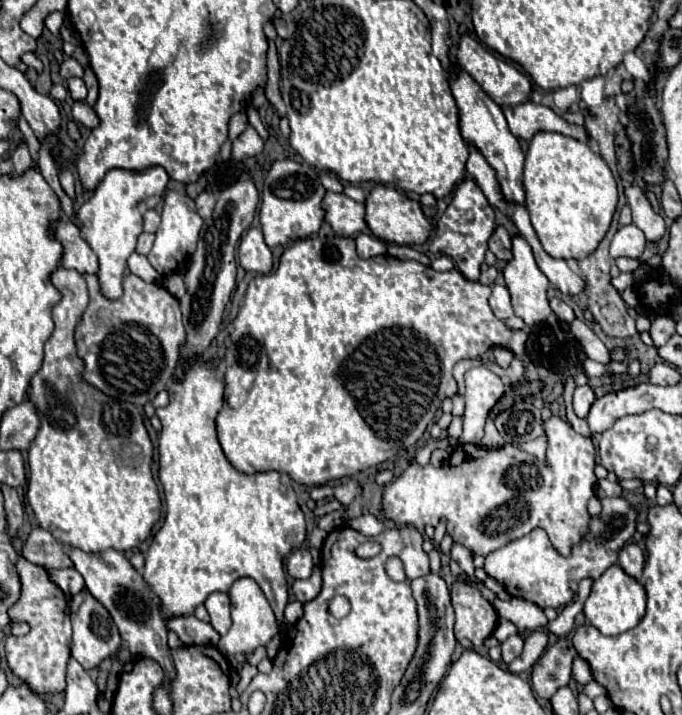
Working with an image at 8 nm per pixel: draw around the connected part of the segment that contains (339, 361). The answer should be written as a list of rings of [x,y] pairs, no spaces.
[[[306,237],[294,241],[288,249],[284,249],[280,265],[274,273],[256,275],[250,281],[246,301],[240,307],[238,317],[234,319],[232,347],[228,347],[226,351],[224,407],[216,417],[218,441],[224,449],[224,455],[242,473],[258,473],[274,469],[278,473],[288,473],[296,483],[316,487],[326,485],[332,479],[356,475],[368,467],[380,465],[386,459],[394,457],[400,449],[416,445],[416,441],[426,431],[428,423],[434,419],[434,413],[440,409],[442,401],[446,397],[456,395],[456,381],[452,377],[452,369],[458,361],[478,359],[492,347],[510,349],[516,359],[524,359],[526,355],[532,353],[530,335],[518,329],[510,329],[502,319],[498,319],[488,305],[488,297],[490,297],[488,285],[464,279],[464,275],[458,269],[440,273],[418,261],[400,261],[390,255],[362,259],[358,257],[354,249],[354,239],[350,237],[334,237],[334,239]]]

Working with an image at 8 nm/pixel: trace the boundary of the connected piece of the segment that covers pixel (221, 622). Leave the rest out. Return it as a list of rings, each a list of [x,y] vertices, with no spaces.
[[[214,591],[208,595],[206,599],[206,609],[210,613],[210,625],[220,633],[228,633],[232,621],[230,621],[230,597],[228,593],[222,591]]]

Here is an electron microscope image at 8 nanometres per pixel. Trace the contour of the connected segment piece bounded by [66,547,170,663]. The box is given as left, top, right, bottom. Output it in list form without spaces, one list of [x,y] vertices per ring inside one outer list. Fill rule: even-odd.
[[[68,547],[68,557],[74,563],[74,569],[84,577],[88,591],[106,607],[112,615],[124,643],[132,651],[132,655],[152,657],[154,661],[162,661],[170,657],[166,643],[164,617],[160,613],[160,597],[152,593],[146,579],[132,567],[128,557],[122,551],[106,549],[100,553],[86,553],[76,547]]]

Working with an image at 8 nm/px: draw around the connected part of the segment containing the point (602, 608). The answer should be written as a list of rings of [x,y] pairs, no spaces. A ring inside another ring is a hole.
[[[620,565],[608,567],[592,587],[590,597],[584,603],[586,619],[602,633],[602,635],[620,635],[640,623],[646,613],[646,589],[630,577]]]

